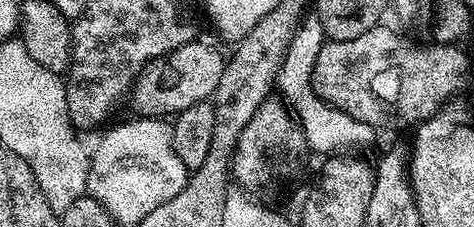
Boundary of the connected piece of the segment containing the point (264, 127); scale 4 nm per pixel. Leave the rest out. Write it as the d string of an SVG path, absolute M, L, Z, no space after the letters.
M272 96L260 105L258 112L254 112L250 124L242 128L236 152L230 159L230 174L241 191L252 196L265 194L268 198L276 198L299 180L308 156L310 149L304 129L293 111L291 114L276 96Z

